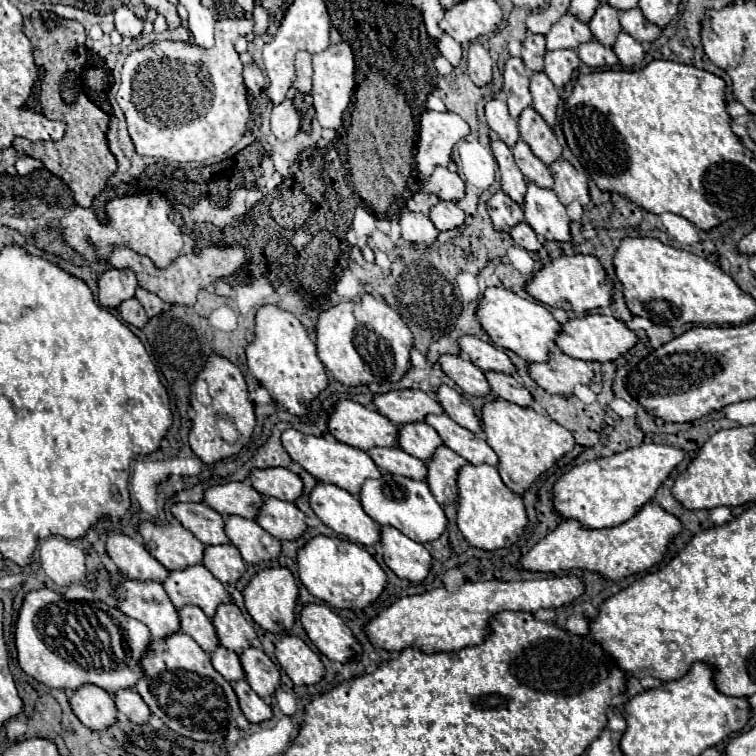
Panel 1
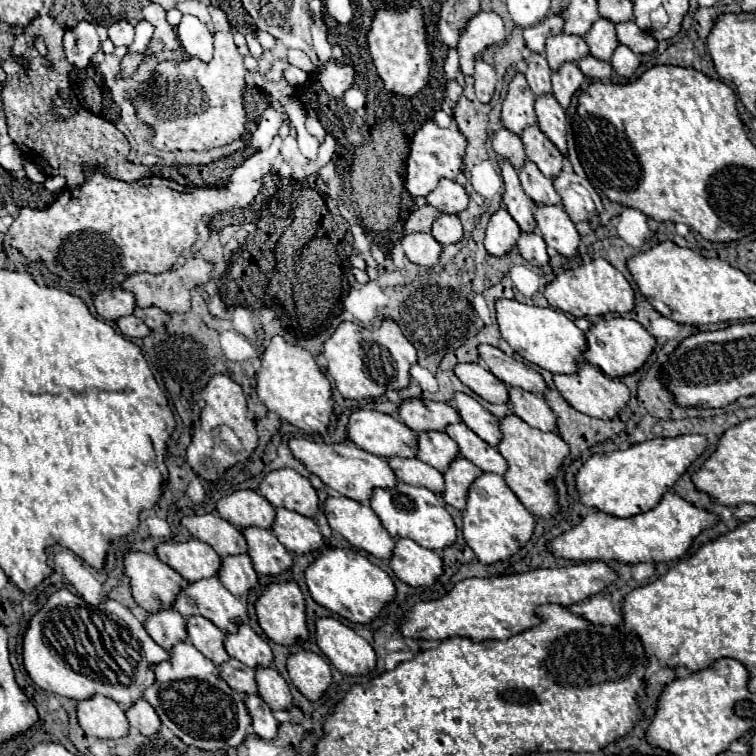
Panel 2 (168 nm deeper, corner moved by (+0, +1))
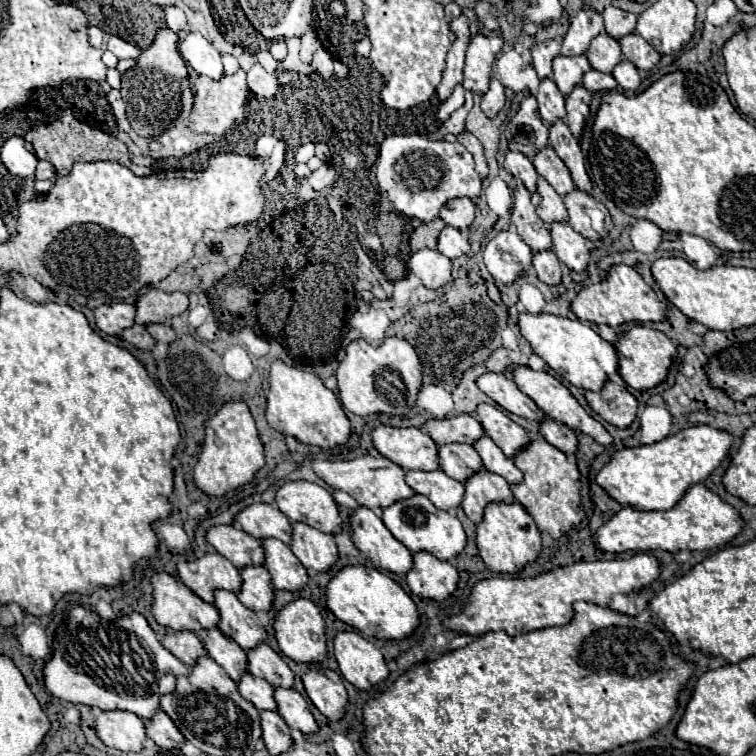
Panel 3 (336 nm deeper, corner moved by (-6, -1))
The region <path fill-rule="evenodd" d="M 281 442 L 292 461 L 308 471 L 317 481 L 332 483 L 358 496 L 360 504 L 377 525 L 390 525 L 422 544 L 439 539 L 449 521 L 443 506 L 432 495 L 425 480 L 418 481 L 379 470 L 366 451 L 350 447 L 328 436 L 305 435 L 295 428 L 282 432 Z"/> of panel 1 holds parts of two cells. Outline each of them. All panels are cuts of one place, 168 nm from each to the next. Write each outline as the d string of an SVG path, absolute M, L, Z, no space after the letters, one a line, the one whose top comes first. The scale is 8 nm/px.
M288 428L282 432L281 442L292 461L295 461L308 471L317 481L332 483L348 491L351 495L360 494L364 481L381 477L381 470L374 464L366 451L350 447L328 436L305 435L295 428Z
M382 471L380 478L364 481L357 496L364 512L374 519L377 525L390 525L422 544L439 539L449 523L444 515L443 506L436 501L425 480L418 481L404 475Z

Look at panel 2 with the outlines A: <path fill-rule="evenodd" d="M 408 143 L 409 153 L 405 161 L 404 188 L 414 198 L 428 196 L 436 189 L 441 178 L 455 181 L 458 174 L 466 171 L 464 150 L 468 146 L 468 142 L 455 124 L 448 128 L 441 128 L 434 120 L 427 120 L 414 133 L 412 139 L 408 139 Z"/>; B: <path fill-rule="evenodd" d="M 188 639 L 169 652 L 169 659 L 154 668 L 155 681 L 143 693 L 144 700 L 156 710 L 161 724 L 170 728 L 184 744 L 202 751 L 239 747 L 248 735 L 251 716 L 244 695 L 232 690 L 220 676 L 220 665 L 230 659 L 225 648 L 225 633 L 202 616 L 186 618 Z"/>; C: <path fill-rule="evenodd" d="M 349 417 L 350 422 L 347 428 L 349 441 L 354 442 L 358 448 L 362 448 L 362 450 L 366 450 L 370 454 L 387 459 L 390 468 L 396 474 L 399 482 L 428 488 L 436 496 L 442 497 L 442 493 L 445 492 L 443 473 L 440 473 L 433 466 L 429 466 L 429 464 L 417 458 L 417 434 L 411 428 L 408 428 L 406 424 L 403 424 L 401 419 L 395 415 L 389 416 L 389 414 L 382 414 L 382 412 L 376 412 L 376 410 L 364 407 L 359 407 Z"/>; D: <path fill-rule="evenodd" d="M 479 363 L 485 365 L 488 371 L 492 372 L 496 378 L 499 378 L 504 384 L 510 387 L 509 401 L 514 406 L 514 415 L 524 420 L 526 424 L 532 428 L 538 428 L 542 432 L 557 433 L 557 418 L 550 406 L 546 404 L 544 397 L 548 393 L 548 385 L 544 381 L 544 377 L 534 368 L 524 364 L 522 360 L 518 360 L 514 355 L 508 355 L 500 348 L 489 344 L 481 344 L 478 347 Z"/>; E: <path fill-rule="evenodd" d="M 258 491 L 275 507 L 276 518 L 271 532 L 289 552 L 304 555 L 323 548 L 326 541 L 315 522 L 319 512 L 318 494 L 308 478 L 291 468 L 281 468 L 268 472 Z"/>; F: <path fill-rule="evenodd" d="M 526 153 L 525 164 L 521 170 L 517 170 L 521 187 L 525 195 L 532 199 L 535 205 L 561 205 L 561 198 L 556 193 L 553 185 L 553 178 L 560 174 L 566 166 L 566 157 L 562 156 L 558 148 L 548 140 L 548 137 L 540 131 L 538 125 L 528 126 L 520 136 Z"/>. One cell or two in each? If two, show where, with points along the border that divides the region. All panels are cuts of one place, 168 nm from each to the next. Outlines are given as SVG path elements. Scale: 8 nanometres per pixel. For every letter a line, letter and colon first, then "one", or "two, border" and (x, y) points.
A: one
B: two, border (188, 638), (202, 652), (217, 667)
C: two, border (416, 457), (392, 456), (387, 459)
D: two, border (510, 388), (512, 386), (521, 387), (543, 397)
E: two, border (276, 509), (278, 507), (286, 507), (314, 519)
F: two, border (527, 159), (540, 170), (552, 179)

